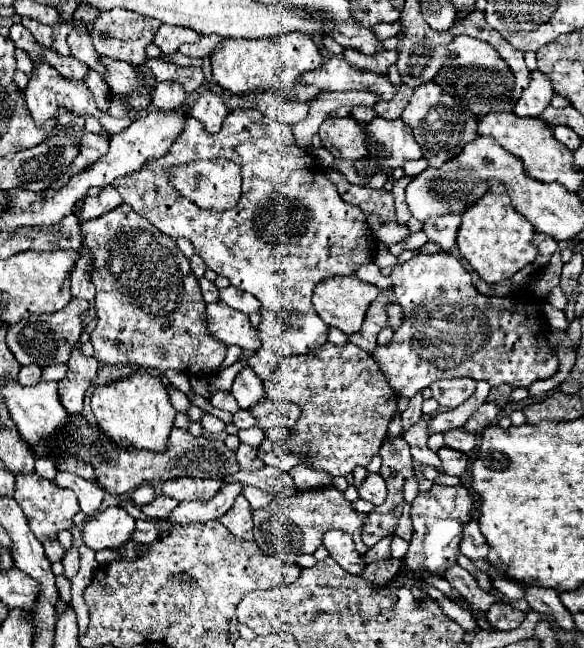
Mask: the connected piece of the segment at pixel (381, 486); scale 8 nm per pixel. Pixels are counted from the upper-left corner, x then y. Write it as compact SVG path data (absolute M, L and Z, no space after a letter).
M370 473L362 481L362 485L358 487L358 493L360 493L362 499L368 499L370 503L380 505L384 501L384 497L386 497L386 483L384 483L382 475L380 473Z

